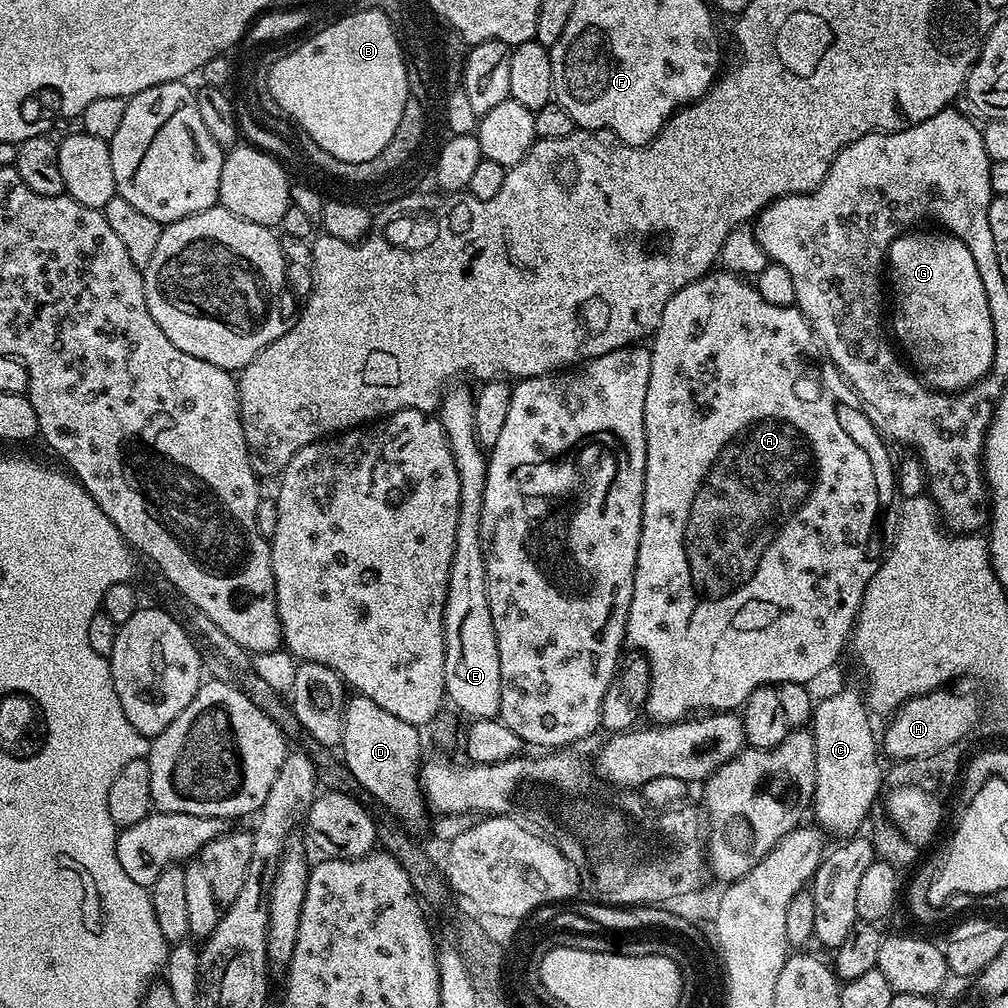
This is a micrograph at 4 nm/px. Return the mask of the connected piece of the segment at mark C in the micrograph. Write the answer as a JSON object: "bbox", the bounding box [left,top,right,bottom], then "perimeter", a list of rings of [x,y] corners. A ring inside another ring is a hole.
{"bbox":[810,688,882,838],"perimeter":[[[844,688],[841,692],[836,692],[833,696],[828,696],[825,698],[821,704],[817,703],[812,709],[812,718],[810,721],[810,731],[812,737],[814,738],[814,758],[816,759],[816,785],[814,786],[814,794],[812,795],[812,803],[810,805],[810,812],[816,815],[815,823],[819,825],[825,833],[840,836],[836,838],[848,838],[853,834],[859,833],[861,831],[860,823],[867,821],[869,819],[870,813],[872,811],[872,806],[876,802],[877,796],[880,794],[880,785],[882,783],[882,768],[880,772],[880,760],[882,761],[881,753],[878,751],[878,732],[872,729],[873,717],[870,715],[870,709],[866,703],[865,697],[860,696],[852,688]]]}

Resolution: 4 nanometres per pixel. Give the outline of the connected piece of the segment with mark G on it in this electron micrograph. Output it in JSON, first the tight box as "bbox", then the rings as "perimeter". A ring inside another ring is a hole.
{"bbox":[886,230,994,392],"perimeter":[[[909,230],[888,247],[886,268],[894,290],[894,330],[924,382],[936,391],[956,392],[991,371],[994,322],[974,254],[943,230]]]}

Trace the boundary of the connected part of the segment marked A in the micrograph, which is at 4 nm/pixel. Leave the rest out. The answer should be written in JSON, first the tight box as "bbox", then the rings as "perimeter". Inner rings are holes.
{"bbox":[624,270,898,726],"perimeter":[[[713,270],[713,271],[711,271],[711,272],[709,272],[709,273],[708,273],[708,275],[706,275],[706,276],[704,276],[704,277],[702,277],[702,278],[701,278],[701,279],[700,279],[700,280],[695,280],[695,281],[694,281],[694,282],[690,282],[690,286],[686,286],[686,287],[685,287],[685,288],[683,288],[683,289],[682,289],[682,290],[678,290],[678,294],[674,294],[674,298],[670,298],[670,302],[666,302],[666,310],[662,310],[662,318],[661,318],[661,319],[660,319],[660,324],[659,324],[659,326],[657,326],[657,327],[656,327],[656,330],[655,330],[655,333],[654,333],[654,335],[653,335],[653,336],[652,336],[652,337],[651,337],[651,340],[650,340],[650,351],[651,351],[651,353],[652,353],[652,361],[651,361],[651,362],[650,362],[650,382],[649,382],[649,383],[648,383],[648,389],[647,389],[647,390],[646,390],[646,406],[645,406],[645,407],[644,407],[644,429],[645,429],[645,430],[646,430],[646,470],[645,470],[645,471],[644,471],[644,505],[643,505],[643,506],[642,506],[642,534],[641,534],[641,535],[640,535],[640,541],[639,541],[639,542],[638,542],[638,562],[637,562],[637,563],[636,563],[636,573],[635,573],[635,574],[634,574],[634,594],[633,594],[633,595],[632,595],[632,597],[631,597],[631,598],[630,598],[630,614],[629,614],[629,615],[628,615],[628,621],[627,621],[627,622],[626,622],[626,634],[625,634],[625,635],[624,635],[624,642],[625,642],[625,645],[627,645],[627,647],[628,647],[628,648],[629,648],[629,649],[630,649],[630,648],[631,648],[631,647],[632,647],[632,648],[636,648],[636,649],[632,649],[632,650],[635,650],[635,651],[636,651],[636,652],[637,652],[637,653],[640,653],[640,654],[643,654],[643,655],[644,655],[644,656],[645,656],[645,657],[647,657],[647,659],[648,659],[648,664],[649,664],[649,672],[650,672],[650,686],[649,686],[649,696],[648,696],[648,700],[647,700],[647,701],[646,701],[646,702],[645,702],[645,706],[644,706],[644,709],[643,709],[643,711],[644,711],[644,712],[645,712],[645,713],[646,713],[646,716],[649,716],[649,718],[650,718],[650,719],[652,719],[652,720],[649,720],[649,721],[651,721],[651,723],[652,723],[652,724],[653,724],[653,725],[656,725],[656,726],[667,726],[667,725],[670,725],[670,724],[674,724],[674,723],[677,723],[677,722],[679,722],[679,721],[681,721],[681,720],[683,720],[683,719],[685,719],[685,717],[687,717],[687,716],[688,716],[688,715],[689,715],[689,714],[696,714],[696,713],[699,713],[699,712],[700,712],[700,711],[701,711],[701,710],[736,710],[736,709],[739,709],[739,708],[740,708],[740,707],[741,707],[741,706],[743,706],[743,704],[744,704],[744,703],[746,703],[746,702],[747,702],[747,701],[748,701],[748,699],[749,699],[749,698],[750,698],[750,694],[751,694],[751,693],[752,693],[752,692],[753,692],[753,691],[754,691],[754,690],[758,690],[758,689],[759,689],[759,688],[763,688],[763,687],[765,687],[765,686],[779,686],[779,685],[782,685],[782,684],[803,684],[803,685],[807,685],[807,684],[808,684],[808,683],[809,683],[809,681],[808,681],[808,680],[812,680],[812,679],[814,679],[814,678],[815,678],[815,676],[820,676],[820,675],[822,675],[822,674],[823,674],[823,672],[824,672],[824,671],[826,671],[826,670],[827,670],[827,668],[832,668],[832,667],[834,667],[834,666],[835,666],[835,664],[836,664],[836,659],[838,659],[838,658],[839,658],[839,656],[840,656],[840,655],[842,655],[842,654],[843,654],[843,652],[844,652],[844,648],[845,648],[845,652],[846,652],[846,645],[847,645],[847,644],[848,644],[848,643],[849,643],[849,640],[850,640],[850,637],[851,637],[851,636],[852,636],[852,635],[853,635],[853,632],[854,632],[854,629],[855,629],[855,627],[856,627],[856,617],[857,617],[857,616],[859,616],[859,615],[860,615],[860,607],[861,607],[861,606],[862,606],[862,598],[863,598],[863,597],[864,597],[864,595],[865,595],[865,594],[866,594],[866,586],[870,586],[870,578],[874,578],[874,574],[875,574],[875,573],[876,573],[876,571],[877,571],[877,570],[878,570],[878,566],[879,566],[879,565],[880,565],[880,562],[881,562],[881,560],[883,560],[883,559],[884,559],[884,557],[885,557],[885,555],[886,555],[886,537],[887,537],[887,536],[888,536],[888,535],[889,535],[889,532],[890,532],[890,529],[891,529],[891,528],[892,528],[892,527],[893,527],[893,524],[894,524],[894,509],[895,509],[895,508],[896,508],[896,507],[897,507],[897,504],[898,504],[898,496],[897,496],[897,500],[896,500],[896,476],[895,476],[895,474],[894,474],[894,473],[892,473],[892,456],[891,456],[891,454],[890,454],[890,453],[888,453],[888,448],[887,448],[887,446],[888,446],[888,447],[889,447],[889,445],[888,445],[888,444],[887,444],[887,443],[886,443],[886,440],[885,440],[885,437],[884,437],[884,436],[883,436],[883,435],[882,435],[882,433],[881,433],[881,431],[880,431],[880,429],[879,429],[879,428],[877,428],[877,427],[876,427],[876,425],[875,425],[875,424],[873,424],[873,423],[872,423],[872,420],[871,420],[871,419],[870,419],[870,417],[868,417],[868,414],[867,414],[867,411],[865,411],[865,409],[864,409],[864,408],[863,408],[863,407],[860,407],[860,406],[857,406],[857,405],[856,405],[856,403],[857,403],[857,400],[858,400],[858,397],[857,397],[857,394],[856,394],[856,392],[855,392],[855,391],[854,391],[854,389],[853,389],[853,388],[852,388],[852,387],[851,387],[851,386],[850,386],[850,385],[848,385],[848,381],[847,381],[847,380],[845,380],[845,378],[844,378],[844,375],[842,375],[842,373],[841,373],[841,372],[840,372],[840,371],[839,371],[839,370],[838,370],[838,369],[837,369],[837,368],[836,368],[836,367],[835,367],[835,366],[833,366],[833,365],[832,365],[832,362],[831,362],[831,360],[829,360],[829,359],[828,359],[828,357],[827,357],[827,355],[825,355],[825,353],[824,353],[824,352],[823,352],[823,351],[822,351],[822,348],[821,348],[821,345],[820,345],[820,344],[819,344],[819,343],[818,343],[818,341],[817,341],[817,339],[816,339],[816,334],[815,334],[815,332],[813,332],[813,330],[812,330],[812,325],[811,325],[811,324],[809,324],[809,323],[808,323],[808,320],[807,320],[807,318],[805,318],[805,317],[804,317],[804,314],[803,314],[803,312],[801,312],[801,311],[800,311],[800,309],[799,309],[799,308],[797,308],[797,307],[795,307],[795,306],[789,306],[789,308],[787,308],[787,306],[786,306],[786,305],[784,305],[784,304],[771,304],[771,302],[770,302],[770,301],[768,301],[768,300],[767,300],[767,298],[766,298],[766,297],[764,297],[764,296],[763,296],[763,294],[762,294],[762,293],[760,293],[760,292],[759,292],[759,290],[758,290],[758,289],[756,289],[756,288],[755,288],[755,286],[754,286],[754,285],[752,285],[752,284],[755,284],[755,283],[752,283],[752,282],[749,282],[749,281],[748,281],[748,280],[747,280],[747,279],[745,279],[745,277],[742,277],[742,276],[739,276],[739,275],[737,275],[737,274],[736,274],[736,273],[734,273],[734,272],[730,272],[730,271],[727,271],[727,270]]]}

